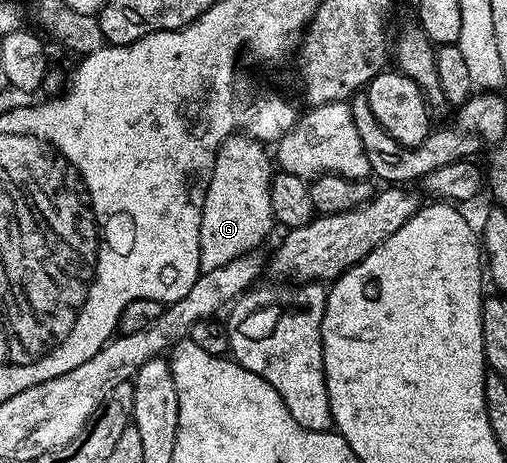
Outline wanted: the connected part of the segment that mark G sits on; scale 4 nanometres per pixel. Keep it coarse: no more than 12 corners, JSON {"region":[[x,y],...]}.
{"region":[[246,133],[219,147],[199,266],[252,254],[273,228],[273,159]]}

